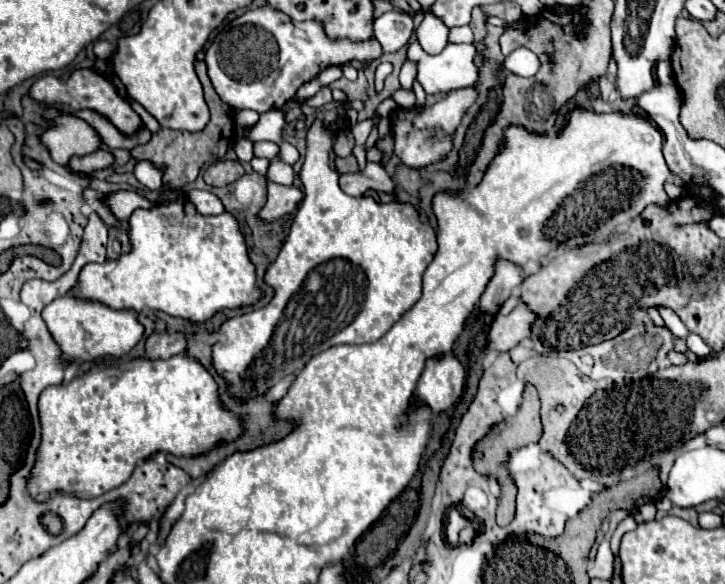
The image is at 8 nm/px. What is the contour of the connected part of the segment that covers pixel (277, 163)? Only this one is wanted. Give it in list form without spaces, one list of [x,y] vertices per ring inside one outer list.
[[[279,158],[271,160],[271,168],[269,168],[269,176],[267,180],[273,180],[277,184],[293,184],[293,168],[285,162],[281,162]]]

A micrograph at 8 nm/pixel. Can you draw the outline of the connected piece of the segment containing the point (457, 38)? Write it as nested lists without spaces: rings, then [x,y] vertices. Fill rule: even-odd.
[[[459,26],[449,30],[449,42],[451,44],[473,44],[473,32],[469,26]]]

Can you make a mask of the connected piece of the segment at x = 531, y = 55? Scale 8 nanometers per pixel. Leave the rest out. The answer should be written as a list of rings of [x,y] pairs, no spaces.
[[[517,48],[513,50],[507,60],[505,60],[507,68],[513,72],[513,74],[519,74],[519,76],[535,76],[541,68],[541,62],[539,62],[539,56],[535,52],[531,52],[529,48]]]

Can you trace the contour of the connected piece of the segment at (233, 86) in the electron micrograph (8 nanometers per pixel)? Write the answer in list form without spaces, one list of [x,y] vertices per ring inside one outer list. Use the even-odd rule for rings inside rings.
[[[269,4],[263,8],[247,10],[229,26],[225,26],[225,30],[217,34],[217,38],[205,52],[207,74],[219,98],[231,108],[269,112],[273,108],[285,106],[305,82],[313,80],[327,66],[343,66],[351,60],[359,60],[363,68],[369,68],[373,60],[383,56],[377,38],[361,42],[349,38],[333,40],[325,34],[323,22],[319,20],[309,20],[299,26],[309,36],[305,44],[301,44],[301,40],[293,36],[293,20],[287,14],[271,8]]]

